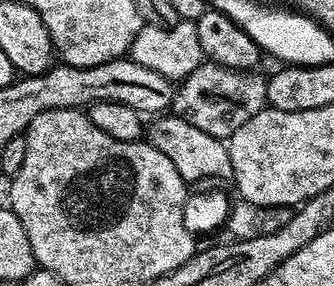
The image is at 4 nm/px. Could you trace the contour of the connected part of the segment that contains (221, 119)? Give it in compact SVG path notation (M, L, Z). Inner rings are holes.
M205 60L175 87L171 109L179 117L194 124L194 128L202 128L202 132L226 140L231 134L238 132L238 128L242 128L242 124L250 120L250 116L265 109L268 100L267 87L263 73L240 73L220 66L217 62Z

